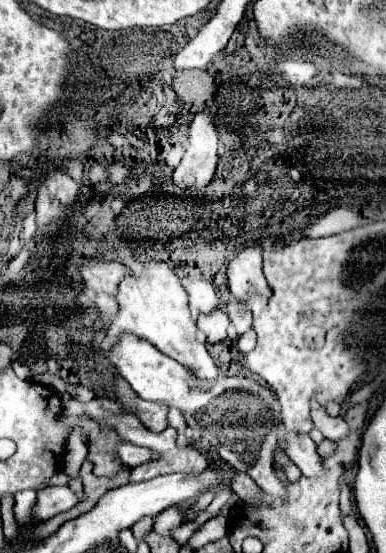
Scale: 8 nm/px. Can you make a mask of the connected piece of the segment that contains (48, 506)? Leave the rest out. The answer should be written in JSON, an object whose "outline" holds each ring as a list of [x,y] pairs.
{"outline":[[[49,485],[37,491],[37,505],[33,507],[35,523],[47,521],[63,511],[69,511],[69,505],[77,505],[77,493],[69,485]]]}

